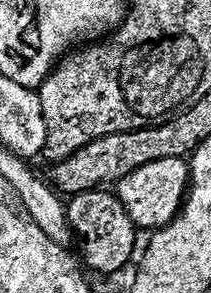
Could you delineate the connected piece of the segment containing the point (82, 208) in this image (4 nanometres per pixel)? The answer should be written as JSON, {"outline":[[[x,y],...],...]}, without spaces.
{"outline":[[[96,189],[80,190],[66,204],[67,222],[70,230],[79,234],[83,242],[83,249],[87,253],[86,262],[96,267],[99,271],[111,275],[119,271],[131,259],[135,251],[135,234],[137,228],[131,220],[131,214],[123,206],[118,194],[107,191],[95,191]]]}

